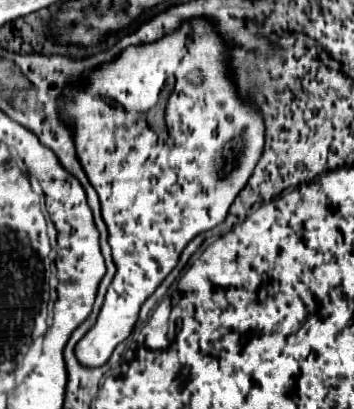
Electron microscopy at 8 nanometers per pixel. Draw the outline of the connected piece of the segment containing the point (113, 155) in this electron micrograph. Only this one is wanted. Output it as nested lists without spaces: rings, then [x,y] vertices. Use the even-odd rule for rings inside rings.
[[[194,19],[194,21],[184,23],[180,29],[168,33],[166,37],[162,37],[160,41],[156,41],[156,43],[152,43],[152,45],[128,47],[128,49],[126,49],[118,59],[114,59],[112,63],[106,63],[106,65],[98,67],[98,69],[90,75],[90,79],[88,79],[86,85],[82,85],[82,87],[68,87],[66,93],[58,99],[60,111],[66,111],[66,113],[62,113],[62,117],[66,117],[66,121],[72,121],[72,123],[74,123],[76,153],[78,153],[78,159],[80,159],[80,163],[82,163],[82,167],[84,167],[84,171],[86,171],[90,183],[92,183],[92,187],[96,189],[96,193],[98,193],[98,197],[100,197],[102,217],[104,217],[104,223],[106,223],[106,227],[108,227],[108,243],[110,243],[110,247],[112,247],[112,257],[114,257],[114,263],[116,263],[116,275],[114,275],[114,279],[112,279],[112,283],[110,283],[110,287],[108,287],[108,291],[106,291],[106,299],[104,299],[104,305],[102,305],[102,309],[100,309],[100,313],[98,313],[98,319],[96,319],[94,327],[92,327],[92,329],[82,337],[82,341],[76,345],[76,357],[78,357],[78,361],[80,361],[82,365],[86,365],[86,367],[100,367],[100,365],[104,365],[104,363],[110,359],[110,355],[112,355],[112,351],[116,349],[116,345],[122,343],[122,341],[132,333],[132,327],[134,327],[134,323],[136,323],[136,319],[138,319],[138,311],[140,311],[142,303],[156,291],[156,287],[164,281],[164,277],[176,267],[178,257],[180,257],[182,249],[186,247],[186,243],[188,243],[190,239],[194,239],[196,235],[200,235],[200,233],[204,233],[204,231],[216,227],[218,223],[222,223],[222,221],[226,219],[232,201],[234,201],[236,195],[242,191],[242,187],[248,183],[248,179],[250,179],[250,175],[252,175],[256,163],[258,163],[258,159],[260,159],[260,155],[262,155],[262,147],[264,147],[264,125],[262,125],[262,117],[260,117],[256,105],[252,105],[250,101],[242,101],[242,99],[238,97],[236,87],[234,87],[234,83],[232,83],[228,71],[224,71],[224,67],[226,67],[226,65],[224,65],[224,47],[222,47],[220,35],[218,35],[218,33],[214,31],[214,27],[212,27],[210,23],[206,23],[204,19]],[[194,69],[200,73],[200,83],[192,83],[192,81],[190,81],[190,75],[194,73]],[[216,97],[220,99],[220,101],[218,101],[218,111],[216,111],[216,105],[214,105],[214,101],[212,101],[212,99],[216,99]],[[156,107],[162,107],[162,111],[164,111],[164,115],[162,115],[162,117],[164,117],[164,127],[160,127],[160,129],[158,129],[158,127],[152,127],[152,125],[148,123],[148,119],[142,117],[144,113],[148,113],[148,111],[152,111],[152,109],[156,109]],[[228,145],[230,145],[230,149],[236,149],[236,159],[238,159],[238,163],[234,163],[232,167],[226,167],[226,163],[224,163],[224,147],[228,147]]]

